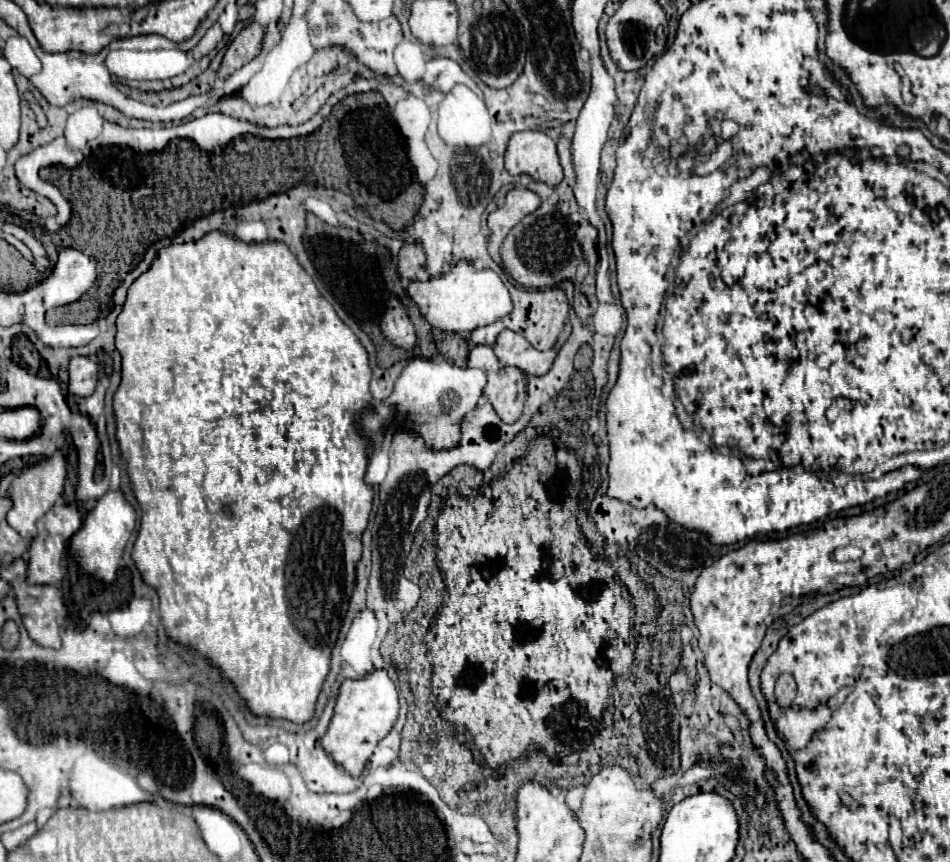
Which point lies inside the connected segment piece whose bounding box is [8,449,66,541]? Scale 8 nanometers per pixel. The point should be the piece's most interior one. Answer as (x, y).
(36, 490)

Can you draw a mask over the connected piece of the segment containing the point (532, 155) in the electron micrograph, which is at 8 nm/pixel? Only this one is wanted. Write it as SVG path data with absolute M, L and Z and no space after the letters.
M542 131L514 133L506 149L506 169L512 175L530 175L546 185L558 185L564 177L556 143Z

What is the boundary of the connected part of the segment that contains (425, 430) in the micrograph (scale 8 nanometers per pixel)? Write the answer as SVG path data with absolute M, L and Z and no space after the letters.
M412 359L398 377L392 395L386 403L396 405L398 413L404 413L398 425L404 431L416 431L426 439L426 445L434 449L450 449L460 439L460 421L472 411L486 385L486 373L482 369L458 367L448 359Z

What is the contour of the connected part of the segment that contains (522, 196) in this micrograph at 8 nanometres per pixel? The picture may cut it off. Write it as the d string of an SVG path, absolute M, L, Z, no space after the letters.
M512 189L506 195L506 203L492 211L488 215L488 227L490 227L490 243L488 243L488 253L490 257L502 265L500 257L500 245L508 231L528 213L532 213L540 205L540 197L528 189Z

